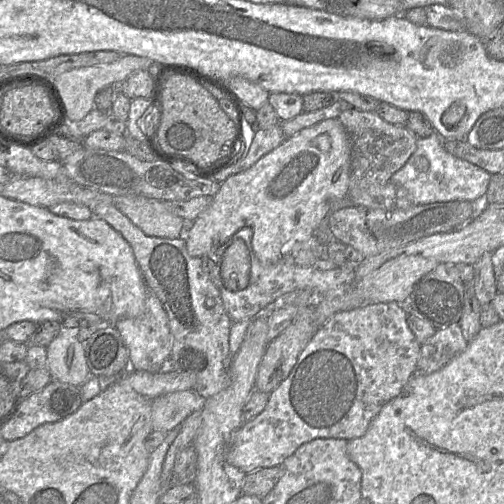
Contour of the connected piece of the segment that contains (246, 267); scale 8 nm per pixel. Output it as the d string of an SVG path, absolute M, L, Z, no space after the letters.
M235 241L222 258L221 278L226 289L238 292L250 282L250 252L243 241Z

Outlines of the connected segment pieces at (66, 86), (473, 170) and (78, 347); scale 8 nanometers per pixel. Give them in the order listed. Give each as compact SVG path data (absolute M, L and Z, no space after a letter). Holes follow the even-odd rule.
M122 55L115 62L75 68L53 78L66 107L68 122L78 122L94 109L94 97L99 90L106 86L119 85L134 71L148 70L152 62L152 60L146 57Z
M436 132L428 137L417 138L415 152L403 167L392 175L389 182L397 188L405 189L411 196L413 204L460 200L481 202L486 195L492 175L481 167L447 152L443 142L444 140ZM418 157L427 158L427 170L419 171L416 168L415 164Z
M62 328L46 347L52 380L81 386L91 377L83 343L77 337L78 329Z

